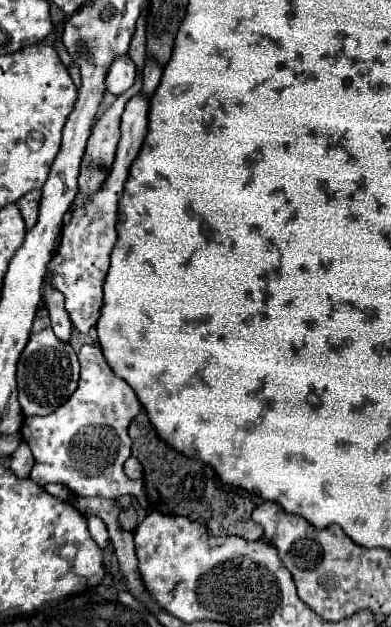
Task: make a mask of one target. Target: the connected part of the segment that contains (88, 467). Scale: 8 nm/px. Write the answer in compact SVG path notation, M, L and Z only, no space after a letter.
M83 345L79 351L79 365L79 387L69 401L53 411L53 415L27 417L23 423L21 435L35 457L29 479L41 487L47 483L61 483L83 497L99 495L117 499L121 495L134 495L142 507L147 508L149 501L143 479L129 479L123 473L123 463L131 457L127 429L141 411L141 403L135 391L113 373L99 347Z

